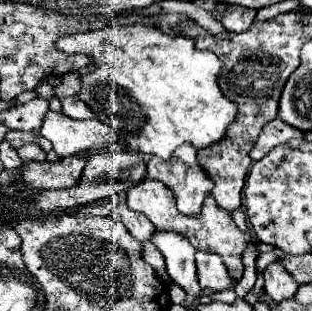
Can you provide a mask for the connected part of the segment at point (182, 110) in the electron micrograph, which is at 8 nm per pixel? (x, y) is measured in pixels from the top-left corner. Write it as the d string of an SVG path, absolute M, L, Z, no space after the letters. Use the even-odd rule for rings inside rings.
M132 24L132 26L106 26L104 30L92 30L86 34L72 34L58 40L58 48L64 52L86 52L94 58L96 70L82 76L82 90L78 96L90 106L90 110L108 124L126 144L128 150L160 156L172 160L172 154L182 144L192 144L196 150L206 150L228 136L228 128L238 116L238 104L230 100L218 80L224 62L210 50L198 50L188 36L168 36L156 26Z

